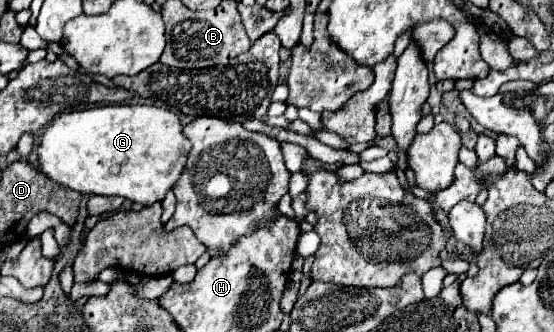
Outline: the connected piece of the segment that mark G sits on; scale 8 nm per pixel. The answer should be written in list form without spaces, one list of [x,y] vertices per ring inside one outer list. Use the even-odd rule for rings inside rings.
[[[96,106],[88,110],[60,114],[42,134],[38,146],[38,172],[48,176],[52,182],[84,194],[98,196],[124,196],[132,202],[150,206],[162,202],[166,192],[174,188],[174,180],[182,174],[186,154],[190,152],[190,140],[182,134],[182,124],[176,114],[158,106]]]

